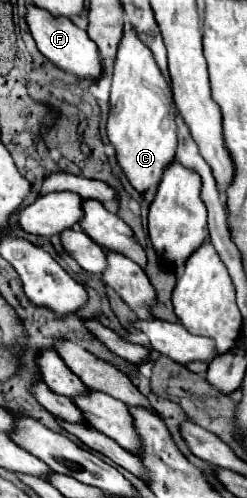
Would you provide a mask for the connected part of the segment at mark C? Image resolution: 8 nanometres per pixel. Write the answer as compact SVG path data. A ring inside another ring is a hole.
M125 29L113 67L107 139L115 147L117 165L131 187L141 195L153 197L177 147L175 105L151 51L139 41L133 29Z

